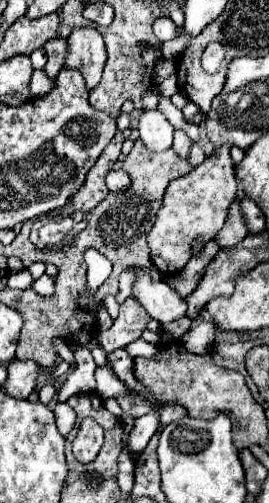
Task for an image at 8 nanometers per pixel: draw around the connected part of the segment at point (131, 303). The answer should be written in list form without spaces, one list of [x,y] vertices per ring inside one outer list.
[[[129,297],[121,305],[121,311],[119,311],[117,319],[113,321],[113,325],[109,329],[101,331],[97,339],[99,339],[101,347],[107,353],[111,353],[115,349],[123,349],[131,341],[135,341],[135,339],[141,337],[141,333],[147,329],[149,321],[151,321],[151,317],[143,309],[143,305],[139,305],[139,301],[135,301],[133,297]]]

